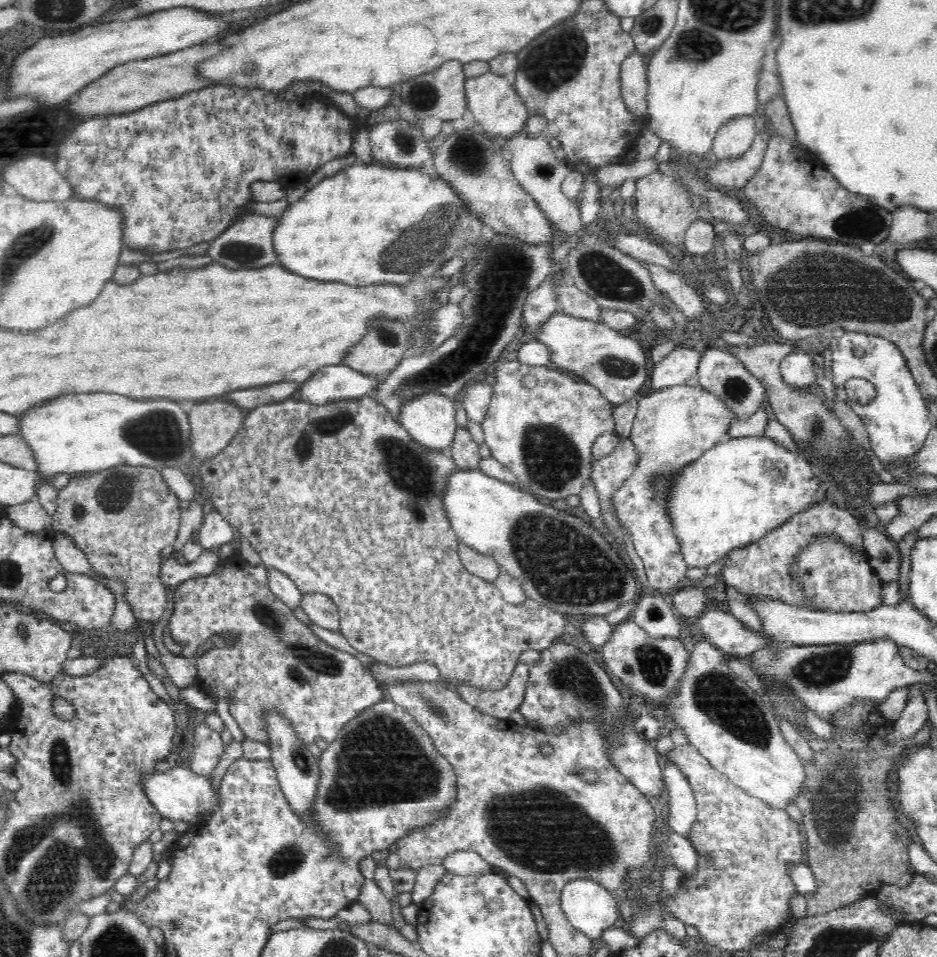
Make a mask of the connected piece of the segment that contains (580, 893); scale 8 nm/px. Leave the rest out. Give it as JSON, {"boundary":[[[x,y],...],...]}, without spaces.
{"boundary":[[[572,879],[565,883],[560,896],[565,920],[589,940],[600,938],[605,928],[614,926],[618,905],[610,891],[592,879]]]}

